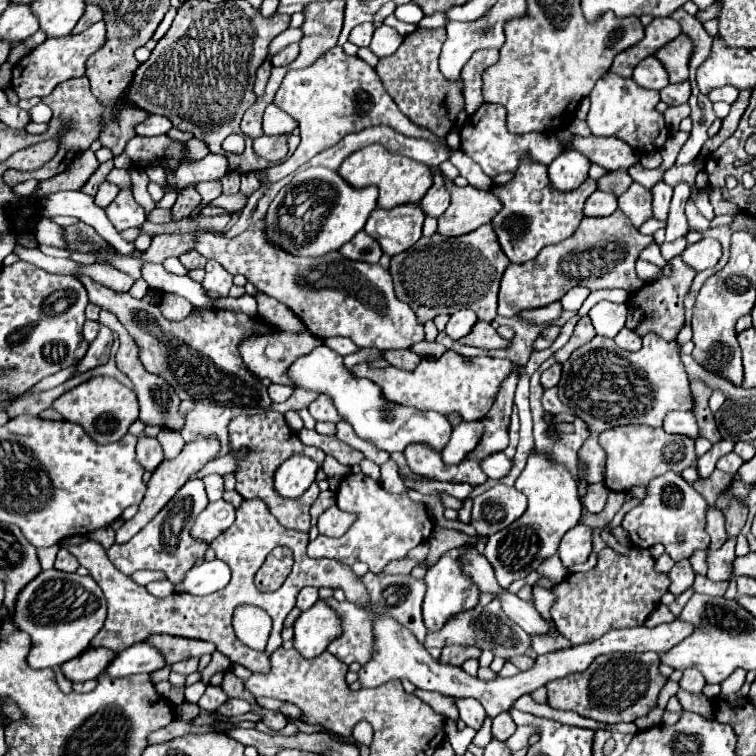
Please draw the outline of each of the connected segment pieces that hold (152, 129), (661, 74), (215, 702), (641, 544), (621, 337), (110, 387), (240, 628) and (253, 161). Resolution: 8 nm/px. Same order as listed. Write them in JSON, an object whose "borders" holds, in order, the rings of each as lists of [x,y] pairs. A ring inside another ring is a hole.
{"borders":[[[[150,116],[150,120],[138,124],[136,132],[140,136],[160,136],[172,128],[172,122],[166,116]]],[[[648,56],[634,68],[632,80],[648,90],[662,90],[668,84],[668,74],[654,56]]],[[[208,684],[204,696],[198,700],[198,706],[216,712],[216,708],[218,708],[220,704],[226,702],[226,698],[228,698],[228,696],[226,696],[226,692],[224,692],[220,686],[212,686],[212,684]]],[[[666,472],[662,476],[656,476],[646,486],[644,500],[634,506],[622,520],[622,528],[628,530],[632,538],[632,546],[638,548],[650,548],[656,542],[662,542],[666,546],[666,552],[672,556],[674,562],[690,558],[694,550],[706,550],[710,544],[710,538],[704,532],[704,516],[706,516],[708,502],[702,500],[702,496],[688,484],[680,474]]],[[[622,328],[622,330],[614,336],[614,342],[616,342],[622,350],[630,350],[630,352],[634,352],[634,350],[638,350],[638,348],[642,346],[642,338],[640,338],[638,334],[634,334],[632,330],[628,330],[628,328]]],[[[106,376],[92,378],[92,380],[88,380],[88,382],[80,384],[80,386],[72,388],[70,392],[62,394],[52,404],[52,408],[56,412],[60,412],[64,420],[80,424],[84,428],[84,432],[96,444],[110,444],[110,442],[120,440],[128,432],[130,424],[138,418],[136,394],[130,388],[126,388],[124,384],[114,382],[112,378],[106,378]]],[[[242,605],[236,608],[234,632],[250,648],[263,651],[271,629],[272,619],[262,608],[252,605]],[[256,640],[260,642],[256,644]]],[[[244,136],[246,140],[246,150],[242,154],[232,154],[232,152],[224,152],[228,154],[228,164],[230,164],[230,170],[232,172],[240,172],[240,174],[246,174],[246,172],[254,172],[254,170],[262,170],[266,166],[270,166],[270,163],[264,158],[260,158],[254,148],[252,148],[252,138],[250,136]]]]}

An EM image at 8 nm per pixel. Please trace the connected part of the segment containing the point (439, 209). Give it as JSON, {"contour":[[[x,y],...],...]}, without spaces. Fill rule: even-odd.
{"contour":[[[440,174],[434,176],[434,184],[432,188],[426,192],[426,196],[420,200],[420,208],[424,210],[426,216],[432,216],[432,218],[438,218],[444,214],[444,210],[448,208],[450,204],[450,194],[448,190],[444,188],[444,180]]]}

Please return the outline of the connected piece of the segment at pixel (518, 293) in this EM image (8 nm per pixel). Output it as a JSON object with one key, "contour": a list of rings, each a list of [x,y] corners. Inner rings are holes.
{"contour":[[[616,210],[606,218],[584,218],[570,238],[546,246],[536,256],[536,260],[510,264],[506,268],[500,282],[498,316],[510,318],[526,308],[542,308],[560,300],[574,286],[586,286],[590,290],[624,288],[626,292],[632,292],[634,288],[640,288],[644,284],[642,280],[638,280],[634,270],[636,258],[640,250],[644,250],[652,242],[652,236],[642,236],[638,228],[630,224],[630,220],[624,220],[622,210]]]}

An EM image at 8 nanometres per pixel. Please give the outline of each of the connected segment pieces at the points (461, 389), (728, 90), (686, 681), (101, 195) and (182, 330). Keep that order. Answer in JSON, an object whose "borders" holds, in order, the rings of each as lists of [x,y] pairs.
{"borders":[[[[448,350],[438,360],[422,360],[414,372],[406,372],[394,366],[370,368],[366,362],[352,366],[352,372],[354,376],[378,382],[388,400],[414,406],[418,410],[434,410],[440,414],[460,412],[464,420],[482,420],[490,410],[490,404],[494,402],[494,392],[498,390],[498,384],[510,374],[510,364],[510,360],[502,358],[466,358],[454,350]]],[[[723,86],[722,88],[716,88],[708,94],[708,98],[712,103],[726,102],[732,104],[738,97],[739,90],[732,86]]],[[[688,668],[684,670],[682,674],[682,680],[680,680],[680,690],[686,690],[686,692],[692,692],[692,694],[700,694],[702,688],[704,688],[704,676],[696,670],[696,668]]],[[[112,182],[100,184],[98,194],[96,194],[96,204],[98,204],[100,208],[106,208],[106,206],[118,196],[118,192],[120,192],[120,188],[118,188],[116,184],[112,184]]],[[[80,276],[80,280],[88,290],[90,302],[110,310],[134,336],[134,340],[138,340],[138,346],[142,348],[142,364],[146,366],[146,370],[162,376],[176,390],[180,400],[218,406],[260,408],[268,408],[272,404],[266,388],[242,364],[242,358],[236,350],[238,340],[242,340],[246,332],[266,332],[264,326],[256,326],[246,314],[226,310],[202,310],[198,316],[190,314],[186,320],[170,322],[160,314],[156,306],[136,300],[128,292],[114,292],[86,276]]]]}

